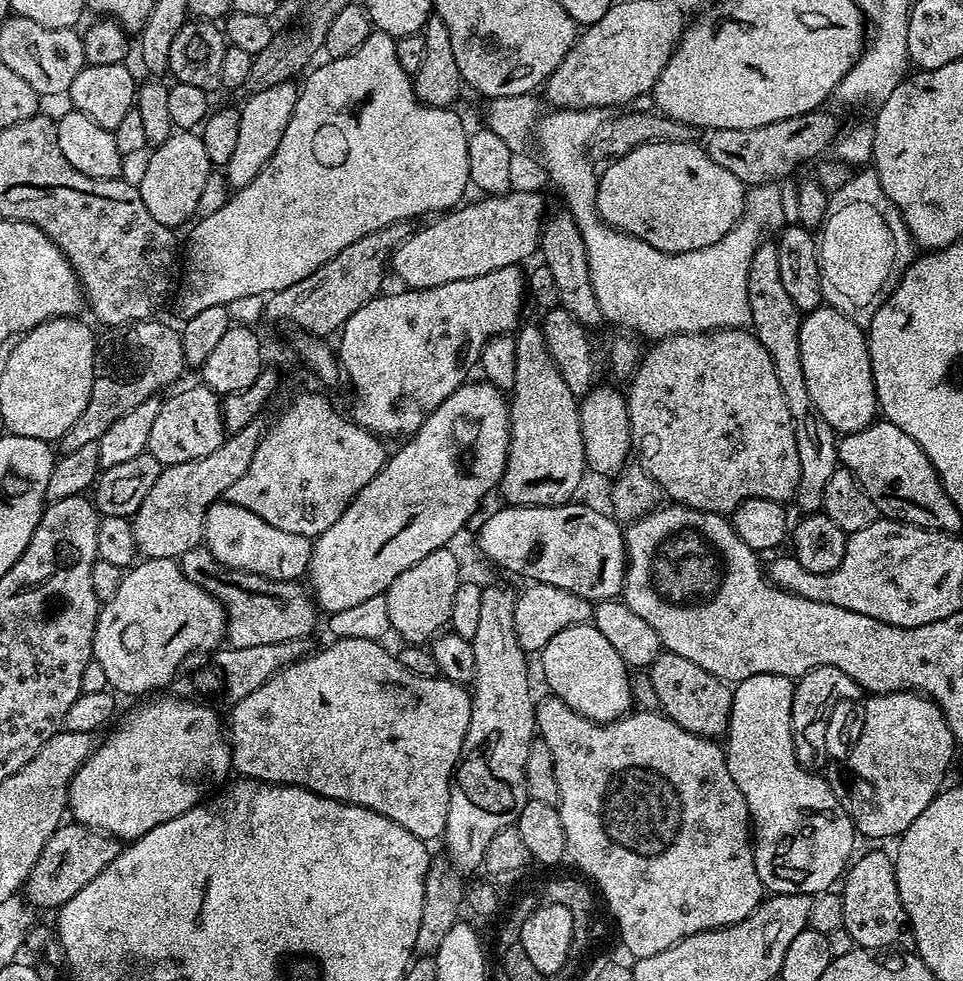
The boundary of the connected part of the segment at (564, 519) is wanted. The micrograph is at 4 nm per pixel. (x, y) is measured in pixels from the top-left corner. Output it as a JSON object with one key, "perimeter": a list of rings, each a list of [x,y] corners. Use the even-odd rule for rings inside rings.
{"perimeter":[[[542,504],[539,506],[503,506],[484,520],[480,528],[480,548],[488,560],[501,564],[508,572],[525,576],[525,581],[558,586],[582,598],[599,602],[615,600],[624,591],[626,553],[621,525],[607,511],[599,512],[588,504]]]}

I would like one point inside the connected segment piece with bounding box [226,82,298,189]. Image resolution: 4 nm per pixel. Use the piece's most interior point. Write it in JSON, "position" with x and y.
{"position":[263,118]}

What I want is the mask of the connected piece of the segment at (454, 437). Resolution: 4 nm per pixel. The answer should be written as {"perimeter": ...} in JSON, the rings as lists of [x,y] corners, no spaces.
{"perimeter":[[[466,382],[461,388],[454,390],[454,394],[450,394],[450,398],[446,398],[446,402],[442,402],[442,406],[434,409],[426,418],[423,426],[412,436],[407,437],[403,441],[404,445],[393,456],[391,453],[385,459],[384,469],[348,503],[348,508],[340,515],[338,522],[334,522],[334,526],[330,526],[330,530],[326,530],[320,536],[315,537],[312,545],[312,557],[308,563],[306,580],[310,585],[310,590],[317,605],[323,611],[325,608],[325,613],[331,614],[346,610],[347,607],[357,606],[357,604],[364,602],[368,598],[384,595],[390,586],[390,582],[394,582],[394,578],[398,578],[398,574],[402,574],[402,570],[410,570],[410,566],[414,566],[414,562],[422,562],[422,558],[426,558],[426,554],[432,554],[434,550],[449,547],[453,543],[451,540],[463,530],[464,523],[475,514],[476,507],[492,491],[494,493],[497,491],[500,479],[504,477],[506,462],[508,461],[508,444],[512,440],[510,418],[508,417],[510,400],[501,389],[494,387],[492,384],[487,382],[479,382],[480,384],[472,383]]]}

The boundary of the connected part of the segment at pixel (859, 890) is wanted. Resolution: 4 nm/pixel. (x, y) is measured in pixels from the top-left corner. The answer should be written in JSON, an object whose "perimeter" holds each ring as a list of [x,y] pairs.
{"perimeter":[[[884,852],[857,855],[842,877],[844,927],[850,930],[853,945],[865,950],[888,948],[900,935],[905,935],[908,915],[902,906],[896,881],[896,861]]]}

